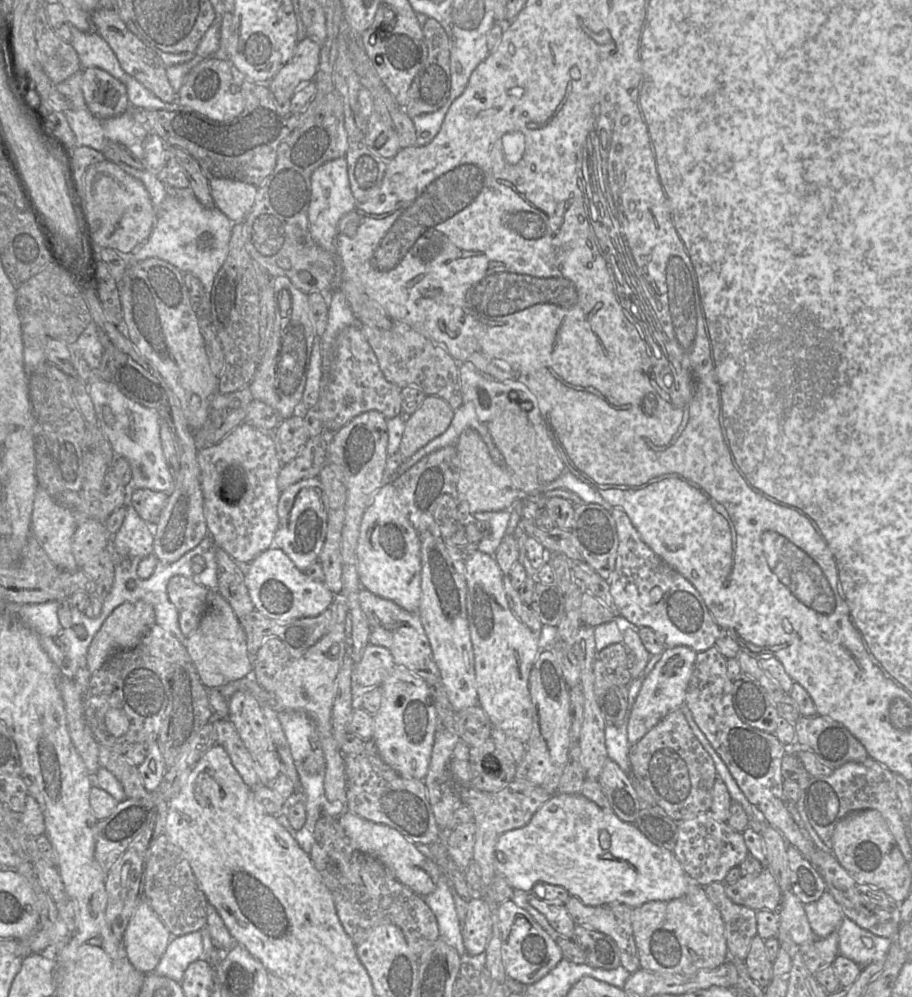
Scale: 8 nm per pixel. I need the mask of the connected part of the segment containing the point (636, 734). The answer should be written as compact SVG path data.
M686 646L667 647L652 670L643 679L640 691L630 708L626 722L631 744L640 740L669 712L681 708L693 672L697 652Z

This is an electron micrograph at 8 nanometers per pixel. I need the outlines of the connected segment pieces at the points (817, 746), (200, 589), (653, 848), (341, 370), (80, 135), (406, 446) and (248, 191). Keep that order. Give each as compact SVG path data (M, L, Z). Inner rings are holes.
M800 716L794 722L796 742L834 768L869 758L863 744L840 722L827 716Z
M174 576L169 580L168 598L178 611L180 629L185 636L198 628L207 610L208 593L207 588L185 576Z
M580 793L554 794L522 828L503 833L495 845L494 864L511 887L530 893L537 883L562 886L589 906L622 903L632 908L650 901L683 897L691 879L673 852L648 840L633 824L622 821L610 808L600 808Z
M359 325L344 329L337 337L333 359L328 373L323 378L320 390L320 398L316 405L322 414L324 427L335 433L358 415L375 410L382 413L386 419L402 415L401 387L389 382L380 369L377 357L361 331Z
M82 70L64 82L56 85L58 92L65 96L70 102L70 109L66 113L66 118L74 133L76 145L90 147L102 152L109 141L118 142L125 145L139 160L143 160L144 141L150 135L150 132L134 120L131 113L132 106L119 116L108 119L97 118L93 116L86 107L81 83Z
M427 395L421 406L405 417L405 428L399 451L409 458L450 426L454 410L440 397Z
M228 178L209 179L209 188L214 207L234 223L244 221L257 193L256 186Z

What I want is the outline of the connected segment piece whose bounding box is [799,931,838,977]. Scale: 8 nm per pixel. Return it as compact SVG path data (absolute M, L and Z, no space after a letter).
M834 931L812 944L800 946L799 953L814 977L818 970L831 966L838 956L838 932Z

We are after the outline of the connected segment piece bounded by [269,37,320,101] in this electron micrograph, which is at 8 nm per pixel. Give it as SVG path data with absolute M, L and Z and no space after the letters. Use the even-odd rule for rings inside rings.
M309 37L298 41L292 58L270 81L269 88L280 100L289 100L301 84L314 81L320 64L320 45Z

